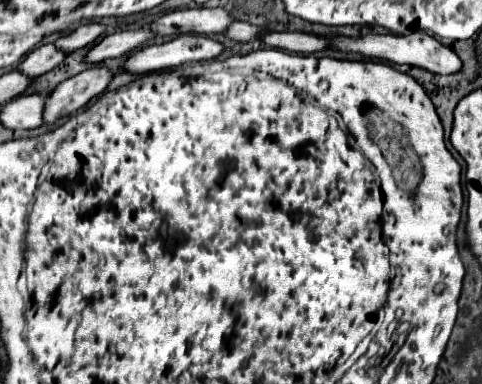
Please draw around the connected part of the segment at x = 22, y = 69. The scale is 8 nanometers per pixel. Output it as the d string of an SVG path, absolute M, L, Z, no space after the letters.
M40 45L34 51L30 51L24 61L20 61L16 71L22 75L28 75L28 77L40 77L42 73L56 67L64 57L66 55L58 53L58 49L54 49L54 45Z

